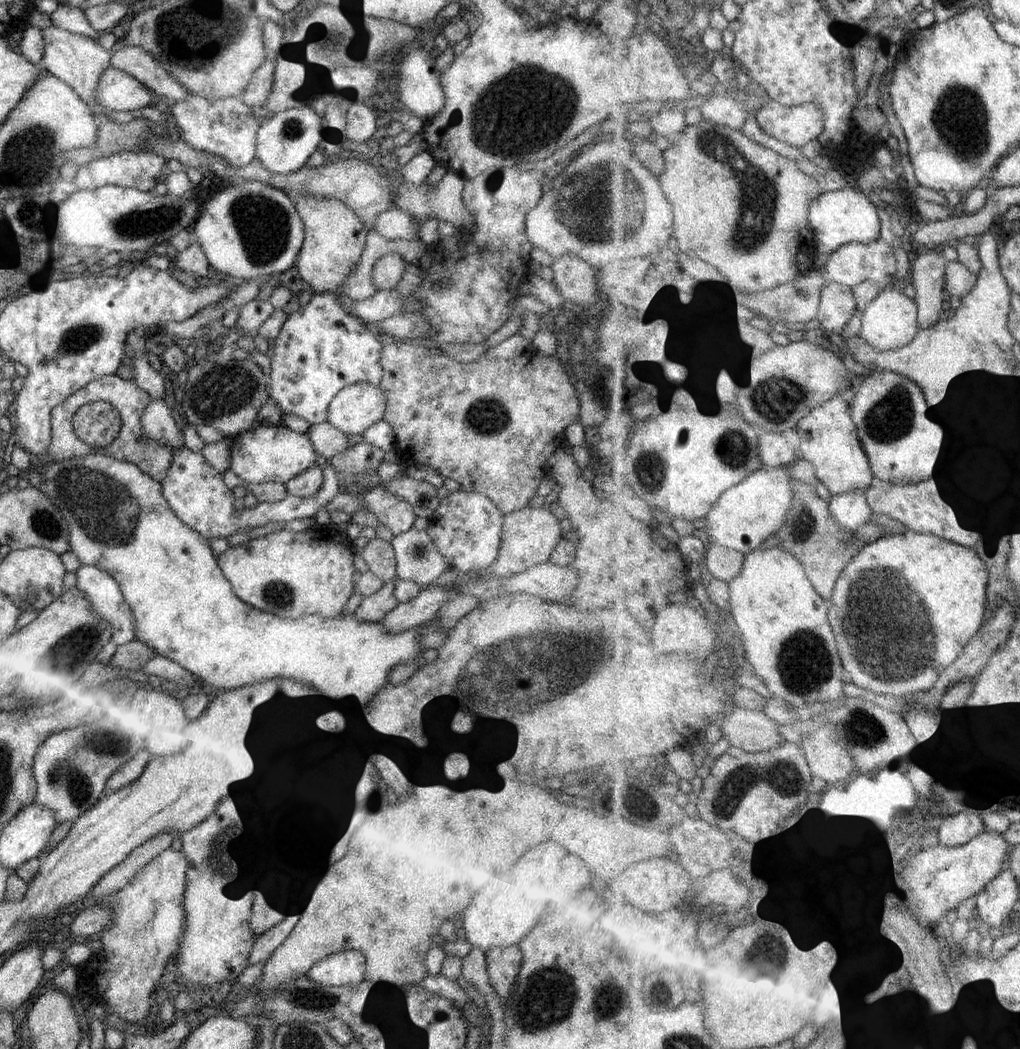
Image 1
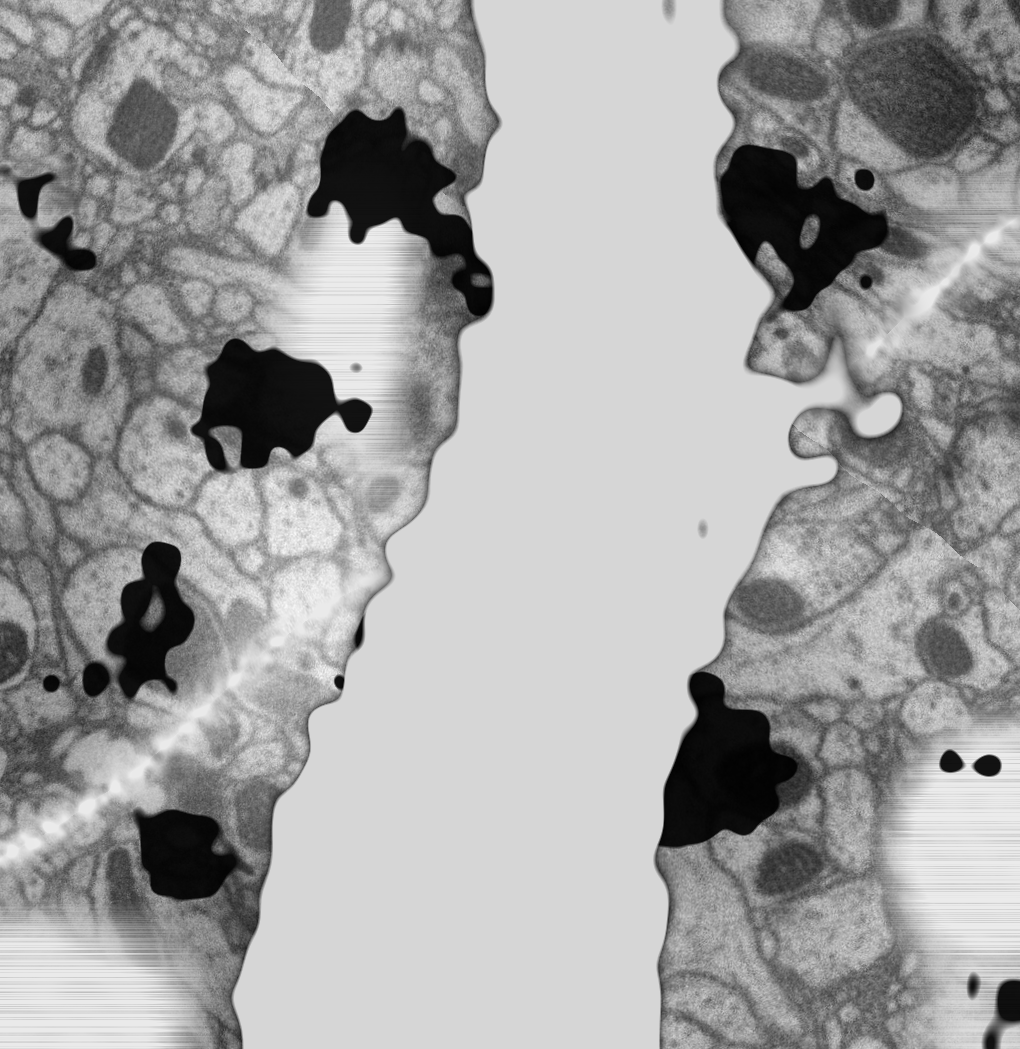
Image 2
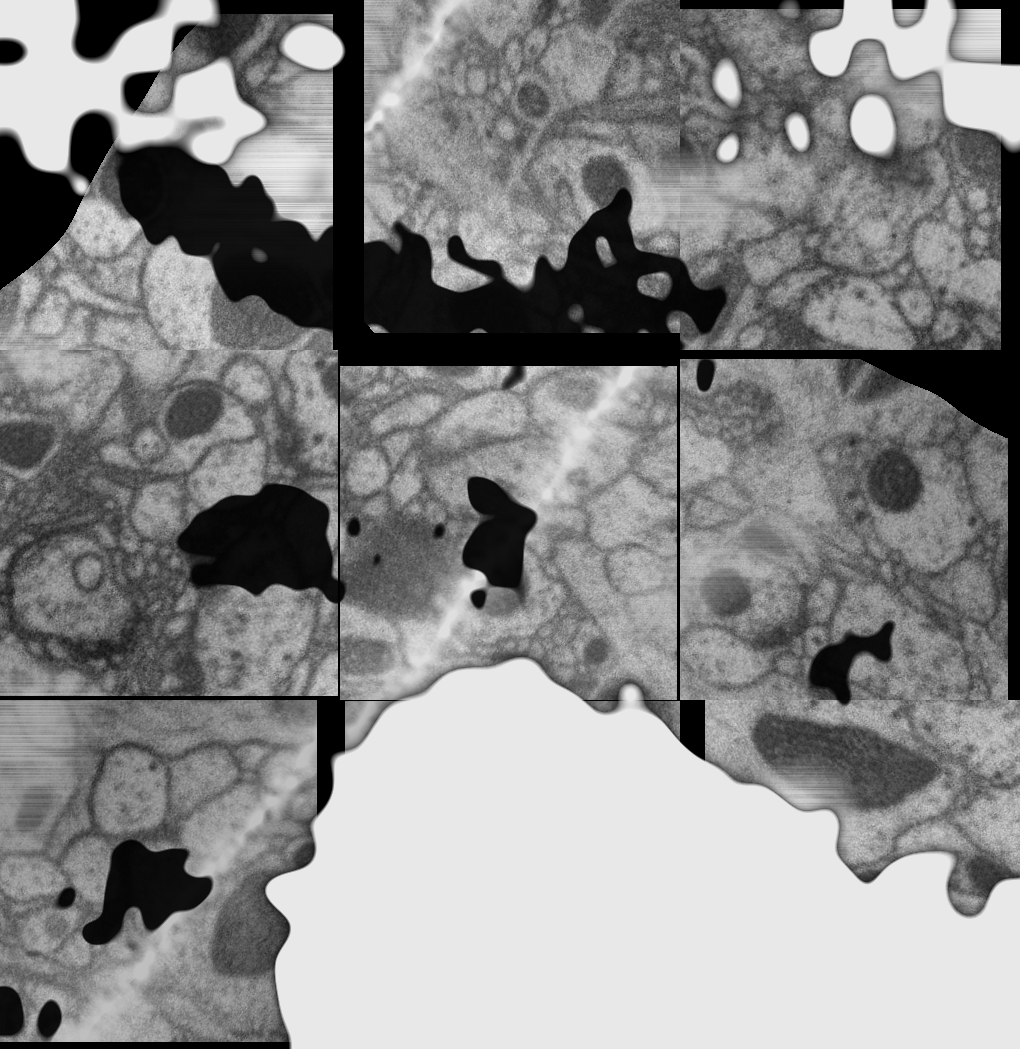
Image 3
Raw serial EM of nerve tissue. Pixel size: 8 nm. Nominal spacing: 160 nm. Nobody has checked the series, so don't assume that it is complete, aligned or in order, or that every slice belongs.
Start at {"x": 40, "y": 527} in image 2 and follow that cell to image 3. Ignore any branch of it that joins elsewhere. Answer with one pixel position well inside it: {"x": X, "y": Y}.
{"x": 75, "y": 333}

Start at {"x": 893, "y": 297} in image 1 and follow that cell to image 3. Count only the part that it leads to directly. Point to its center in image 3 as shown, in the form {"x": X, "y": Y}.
{"x": 22, "y": 876}

